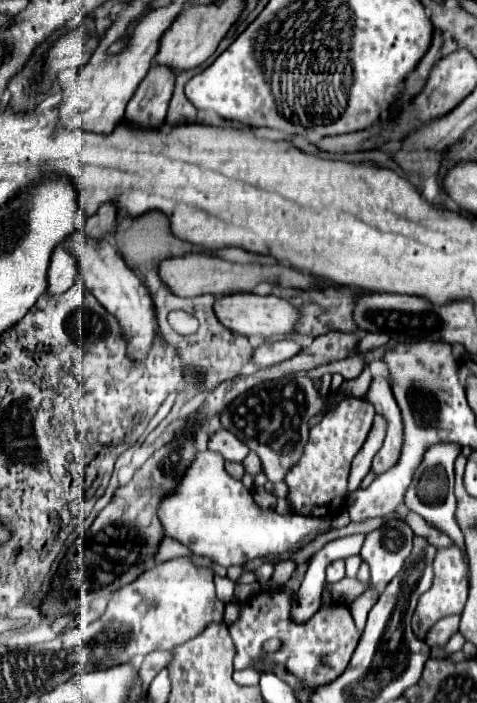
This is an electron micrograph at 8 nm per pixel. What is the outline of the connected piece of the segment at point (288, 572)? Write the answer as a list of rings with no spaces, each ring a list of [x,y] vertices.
[[[294,562],[276,564],[276,566],[274,566],[274,574],[272,574],[272,582],[276,582],[278,586],[284,586],[284,584],[290,580],[290,576],[292,576],[294,570],[296,570]]]

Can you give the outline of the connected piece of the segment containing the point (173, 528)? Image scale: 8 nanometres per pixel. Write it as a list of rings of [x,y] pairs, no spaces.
[[[202,450],[200,456],[192,462],[192,468],[188,468],[188,476],[180,480],[180,488],[172,492],[164,504],[160,504],[160,520],[164,524],[166,536],[176,538],[178,542],[186,544],[194,554],[198,556],[208,556],[220,566],[232,566],[232,564],[246,564],[254,558],[264,556],[266,552],[286,552],[292,550],[296,544],[300,544],[308,534],[326,534],[330,532],[330,520],[320,518],[312,520],[308,516],[282,516],[274,508],[262,510],[254,500],[250,490],[240,482],[234,480],[226,470],[224,470],[224,458],[216,452]]]

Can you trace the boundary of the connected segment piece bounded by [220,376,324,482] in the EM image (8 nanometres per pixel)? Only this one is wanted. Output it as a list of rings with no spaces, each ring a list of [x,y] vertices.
[[[290,376],[284,380],[262,382],[232,400],[220,414],[224,430],[236,434],[262,460],[262,472],[270,482],[284,480],[288,466],[292,466],[304,444],[308,442],[308,422],[322,412],[322,394],[306,376]]]

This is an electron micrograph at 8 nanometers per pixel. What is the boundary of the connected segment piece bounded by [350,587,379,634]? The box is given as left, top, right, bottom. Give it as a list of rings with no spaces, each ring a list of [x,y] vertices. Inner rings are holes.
[[[370,587],[350,604],[352,617],[361,634],[364,630],[368,613],[377,602],[378,597],[379,593]]]

